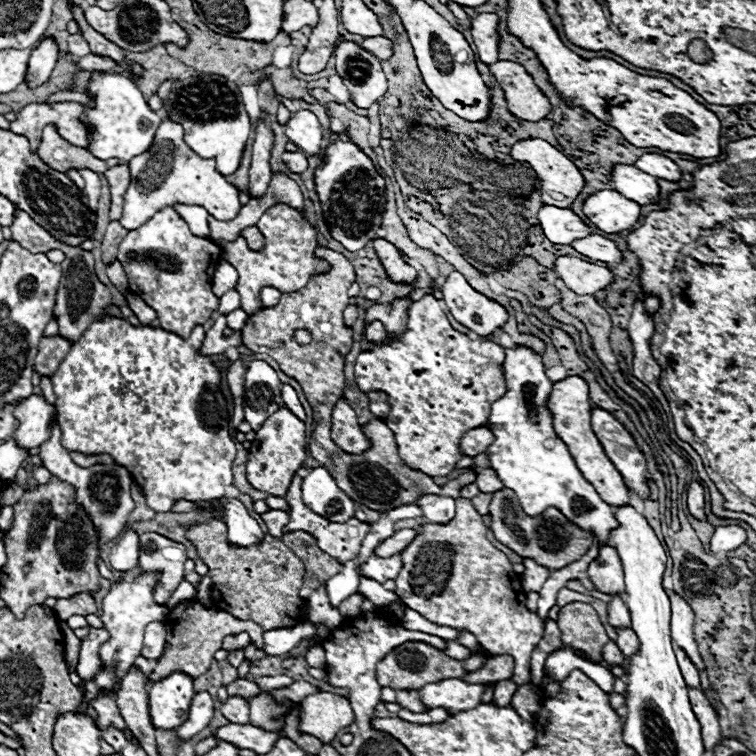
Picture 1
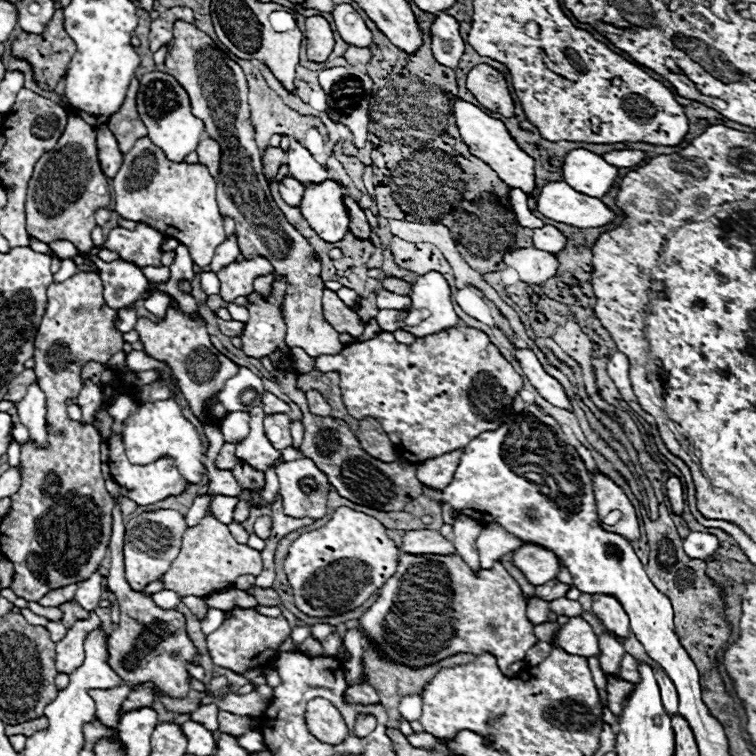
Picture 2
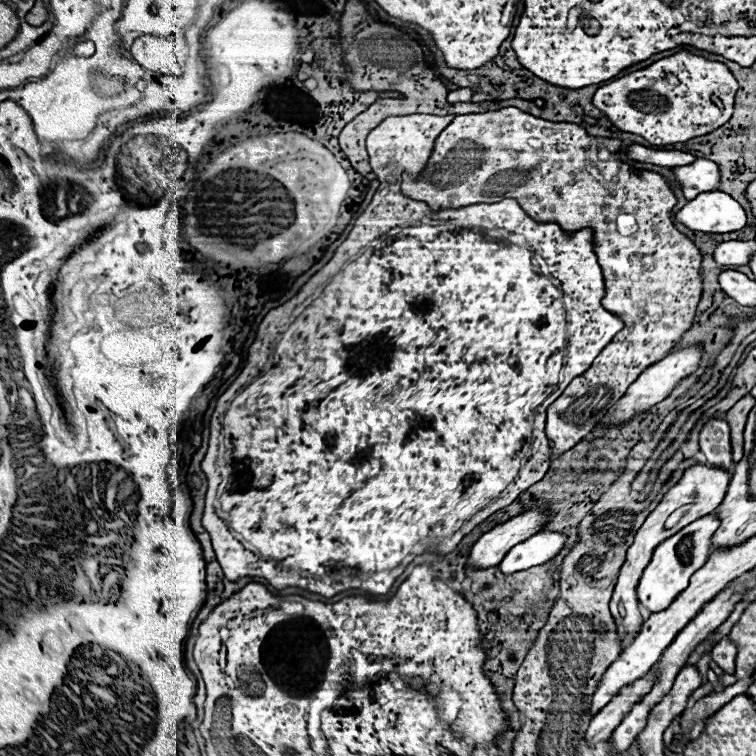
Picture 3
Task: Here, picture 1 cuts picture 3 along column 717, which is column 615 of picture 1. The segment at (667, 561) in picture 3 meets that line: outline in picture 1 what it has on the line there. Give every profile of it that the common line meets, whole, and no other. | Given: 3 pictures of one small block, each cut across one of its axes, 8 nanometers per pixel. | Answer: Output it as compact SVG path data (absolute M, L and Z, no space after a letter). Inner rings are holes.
M514 348L514 356L506 356L504 360L504 380L508 392L498 402L494 402L488 418L488 428L496 438L494 444L488 448L490 468L496 472L504 488L516 492L526 514L538 516L548 506L554 506L556 510L562 510L562 514L566 514L570 522L594 534L594 546L590 546L584 562L576 562L574 566L556 570L542 586L536 614L544 622L548 618L548 610L556 604L556 592L564 588L566 582L580 580L580 574L588 570L594 558L598 558L598 550L602 546L608 546L610 530L618 528L618 520L614 518L614 508L608 506L598 496L594 486L580 474L566 444L554 432L552 412L548 410L552 384L544 374L542 358L530 348Z

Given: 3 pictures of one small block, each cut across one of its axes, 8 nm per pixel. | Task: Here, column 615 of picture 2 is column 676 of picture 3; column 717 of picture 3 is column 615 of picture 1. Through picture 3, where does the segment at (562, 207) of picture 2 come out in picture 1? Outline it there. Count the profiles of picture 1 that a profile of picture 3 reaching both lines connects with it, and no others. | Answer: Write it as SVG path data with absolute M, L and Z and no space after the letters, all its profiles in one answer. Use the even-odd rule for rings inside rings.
M598 190L584 200L582 212L598 230L618 234L638 222L640 206L616 190Z

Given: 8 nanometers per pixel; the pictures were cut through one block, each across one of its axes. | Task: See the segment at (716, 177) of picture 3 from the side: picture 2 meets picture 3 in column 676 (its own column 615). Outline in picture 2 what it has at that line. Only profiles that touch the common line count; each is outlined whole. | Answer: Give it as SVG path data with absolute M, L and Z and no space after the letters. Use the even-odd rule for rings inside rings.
M572 150L562 166L564 182L574 186L574 190L582 194L590 194L594 198L602 198L610 192L612 184L618 178L618 168L610 166L600 154L590 150Z

